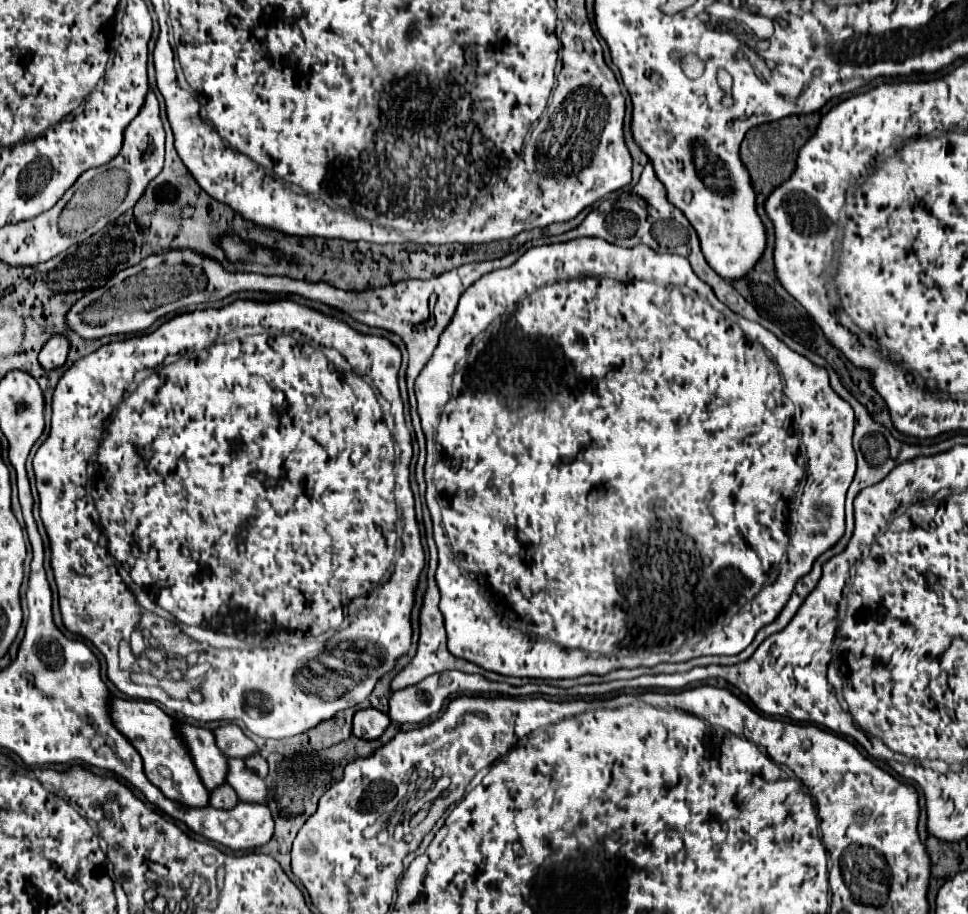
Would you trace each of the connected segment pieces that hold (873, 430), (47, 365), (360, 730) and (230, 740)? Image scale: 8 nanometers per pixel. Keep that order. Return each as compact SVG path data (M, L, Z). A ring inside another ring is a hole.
M825 365L825 369L829 371L833 391L835 391L841 399L845 399L845 401L855 409L853 449L855 449L855 453L857 453L857 473L855 473L855 479L853 479L849 491L847 491L847 507L845 507L845 511L847 511L847 531L845 531L845 533L847 533L847 539L851 539L851 535L853 535L853 523L855 523L855 517L853 517L853 501L855 501L855 497L859 495L859 491L865 489L865 487L877 485L881 479L885 479L885 477L889 475L889 471L893 471L893 467L897 467L897 465L901 465L901 463L905 463L905 461L911 461L911 459L915 459L915 457L919 457L919 455L927 455L927 453L929 453L929 455L935 455L935 453L941 453L943 447L941 447L941 441L939 441L939 443L933 443L933 445L927 445L927 447L921 445L921 443L909 445L909 443L897 441L895 437L891 437L891 433L889 433L885 427L877 425L877 423L871 419L871 415L867 413L867 409L841 385L837 373L835 373L829 365Z
M55 335L41 349L41 353L39 353L39 365L45 371L53 371L57 367L63 367L65 359L67 359L67 353L69 353L67 337L65 335Z
M361 709L353 717L353 735L359 739L377 739L389 727L389 717L379 709Z
M221 725L215 731L217 747L227 755L227 757L241 757L245 759L253 751L257 751L255 743L241 731L239 725Z

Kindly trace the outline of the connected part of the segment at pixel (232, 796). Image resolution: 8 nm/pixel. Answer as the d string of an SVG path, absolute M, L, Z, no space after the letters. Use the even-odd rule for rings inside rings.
M227 783L215 787L215 789L209 793L209 805L217 807L217 809L229 809L229 807L233 807L237 801L239 801L237 793L235 793L233 787L229 787Z

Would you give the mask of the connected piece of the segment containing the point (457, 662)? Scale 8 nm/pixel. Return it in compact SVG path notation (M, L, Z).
M429 575L429 585L427 585L427 591L423 595L423 605L421 605L421 615L419 615L419 627L421 627L421 635L419 635L419 645L417 645L417 653L415 657L393 677L389 689L391 691L397 691L397 689L403 689L407 685L415 685L419 681L423 681L425 677L433 675L433 673L441 673L441 671L449 671L449 669L457 669L457 671L465 671L465 673L479 673L479 675L485 675L489 681L503 681L505 677L503 675L497 675L497 673L489 673L481 667L477 667L475 663L469 663L465 659L457 659L453 657L449 651L447 651L447 637L445 637L445 627L443 627L443 619L441 619L441 613L439 613L439 591L437 591L437 583L435 579Z

